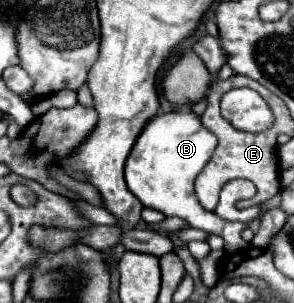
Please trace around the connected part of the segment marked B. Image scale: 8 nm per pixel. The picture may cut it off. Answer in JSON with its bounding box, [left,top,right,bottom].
[125,104,249,254]

